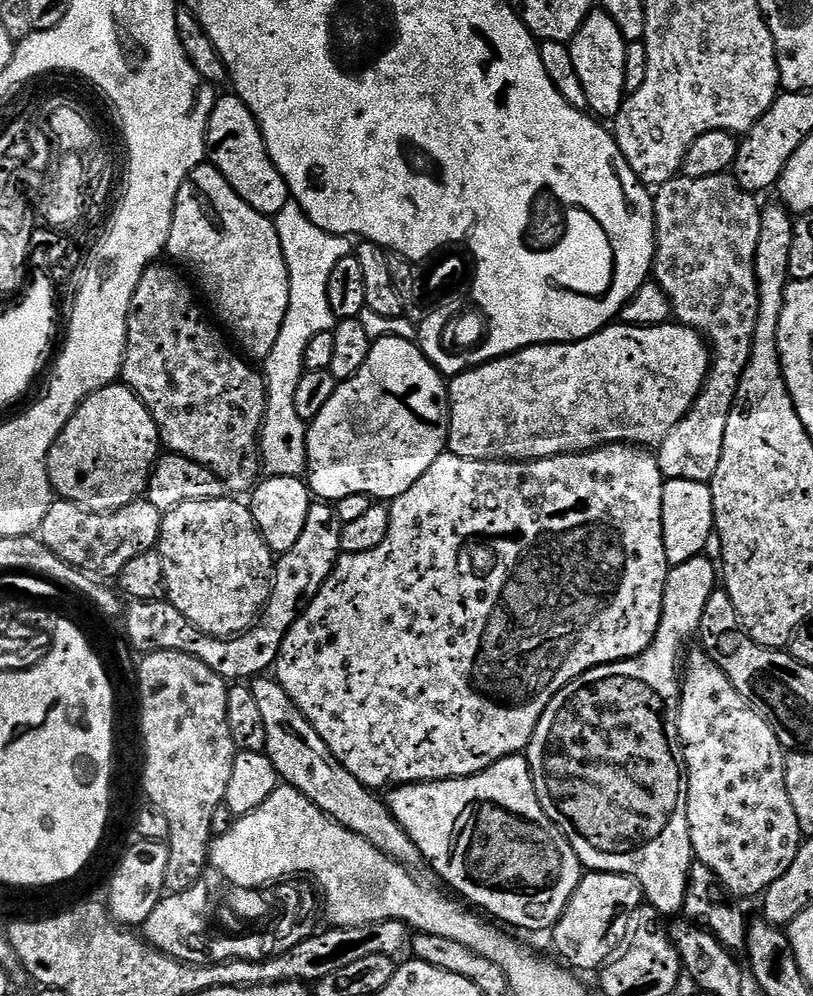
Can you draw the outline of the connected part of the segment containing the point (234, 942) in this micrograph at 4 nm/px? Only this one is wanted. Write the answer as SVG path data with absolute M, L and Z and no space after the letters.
M197 882L185 892L165 895L154 906L150 918L142 926L142 935L152 947L183 964L211 964L222 960L260 960L260 944L256 940L240 940L239 935L220 936L212 940L208 925L208 888Z

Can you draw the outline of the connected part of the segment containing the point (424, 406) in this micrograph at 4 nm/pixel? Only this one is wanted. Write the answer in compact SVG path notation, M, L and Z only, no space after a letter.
M398 336L373 340L372 349L358 374L337 383L322 414L307 425L306 483L320 502L335 502L350 494L372 497L376 502L398 499L434 462L443 456L448 443L448 384L445 377L420 351L419 343Z

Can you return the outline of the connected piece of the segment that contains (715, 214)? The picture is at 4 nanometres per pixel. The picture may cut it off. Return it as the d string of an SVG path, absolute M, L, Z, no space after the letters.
M731 174L723 176L711 176L710 178L690 178L686 175L679 175L676 179L659 185L654 192L654 218L656 219L656 259L654 261L654 280L660 288L668 295L668 301L672 303L672 311L675 319L684 324L687 328L694 328L705 341L710 345L710 371L708 377L704 379L704 388L696 395L696 400L674 430L666 434L666 438L658 446L655 453L656 461L660 467L665 481L685 480L686 482L702 482L708 484L714 478L718 470L718 458L722 458L722 438L726 438L726 418L734 406L736 391L740 385L740 376L746 370L750 362L750 350L754 342L754 326L758 316L758 282L754 274L754 254L758 250L758 226L760 225L761 205L756 205L757 197L751 192L742 190L736 184L736 180Z

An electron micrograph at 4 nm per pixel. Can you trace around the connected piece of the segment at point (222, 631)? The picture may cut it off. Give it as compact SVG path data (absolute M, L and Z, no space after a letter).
M225 498L214 502L182 502L163 513L158 551L164 560L166 600L177 607L194 627L208 636L236 636L260 616L272 592L274 553L262 538L247 503Z

